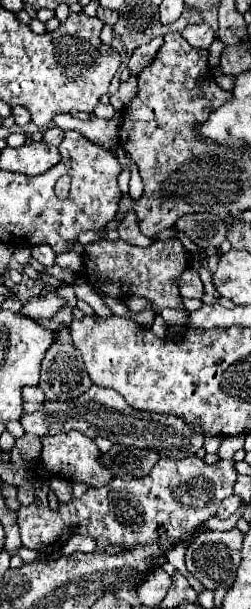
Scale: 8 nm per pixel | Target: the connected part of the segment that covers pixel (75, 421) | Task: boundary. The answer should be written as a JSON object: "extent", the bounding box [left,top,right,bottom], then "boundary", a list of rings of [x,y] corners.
{"extent":[21,386,205,458],"boundary":[[[91,386],[83,396],[75,398],[71,402],[45,400],[43,410],[33,412],[33,414],[23,414],[21,424],[23,424],[25,432],[35,434],[35,436],[79,430],[87,438],[103,436],[115,444],[151,448],[151,450],[159,452],[161,456],[169,456],[169,458],[187,458],[191,454],[197,454],[205,444],[205,436],[199,436],[195,432],[191,434],[189,424],[183,424],[183,420],[179,420],[179,416],[135,410],[125,402],[125,398],[119,392],[107,390],[101,386]]]}

